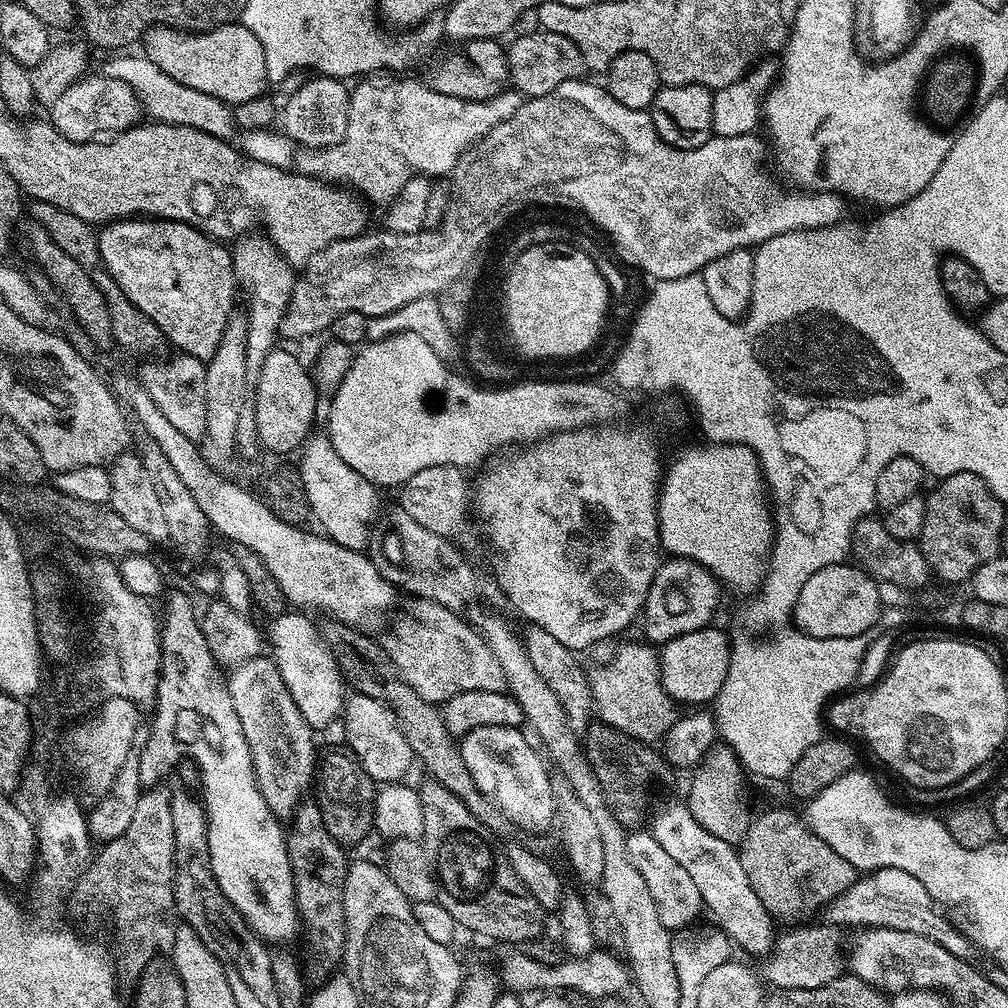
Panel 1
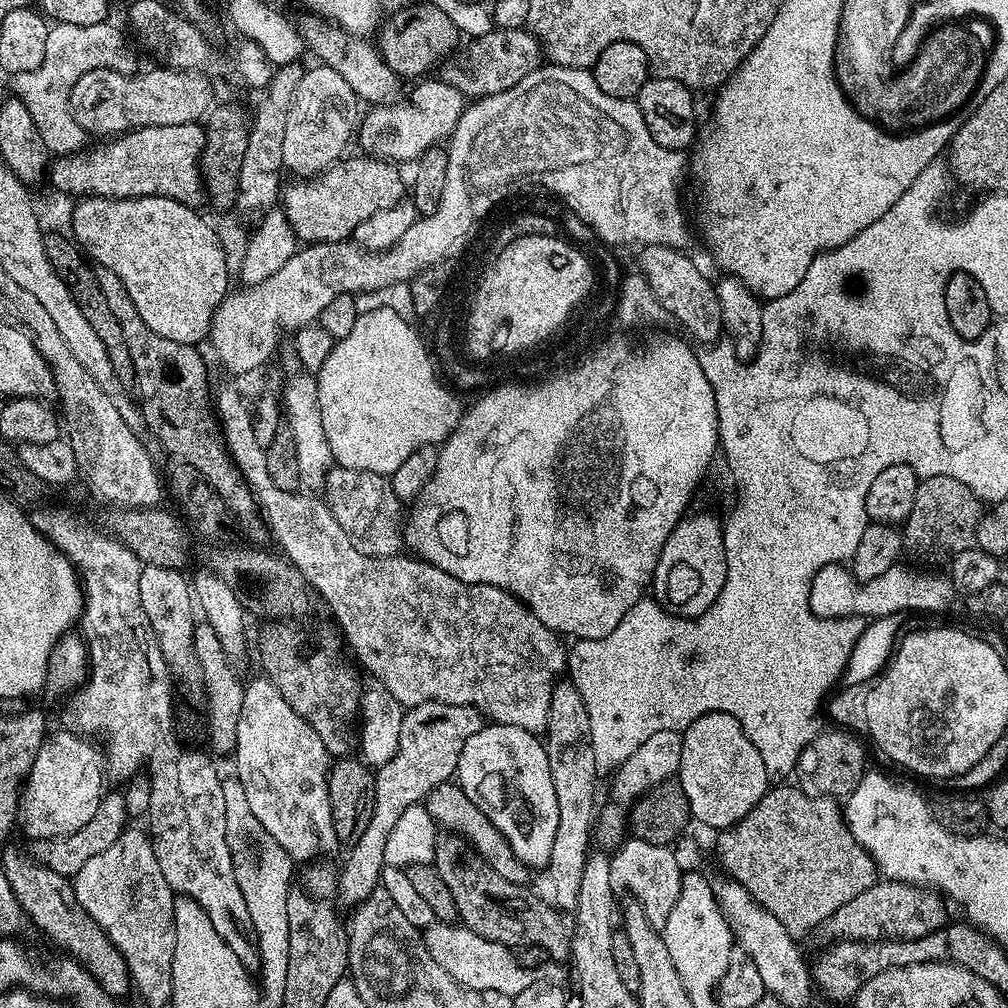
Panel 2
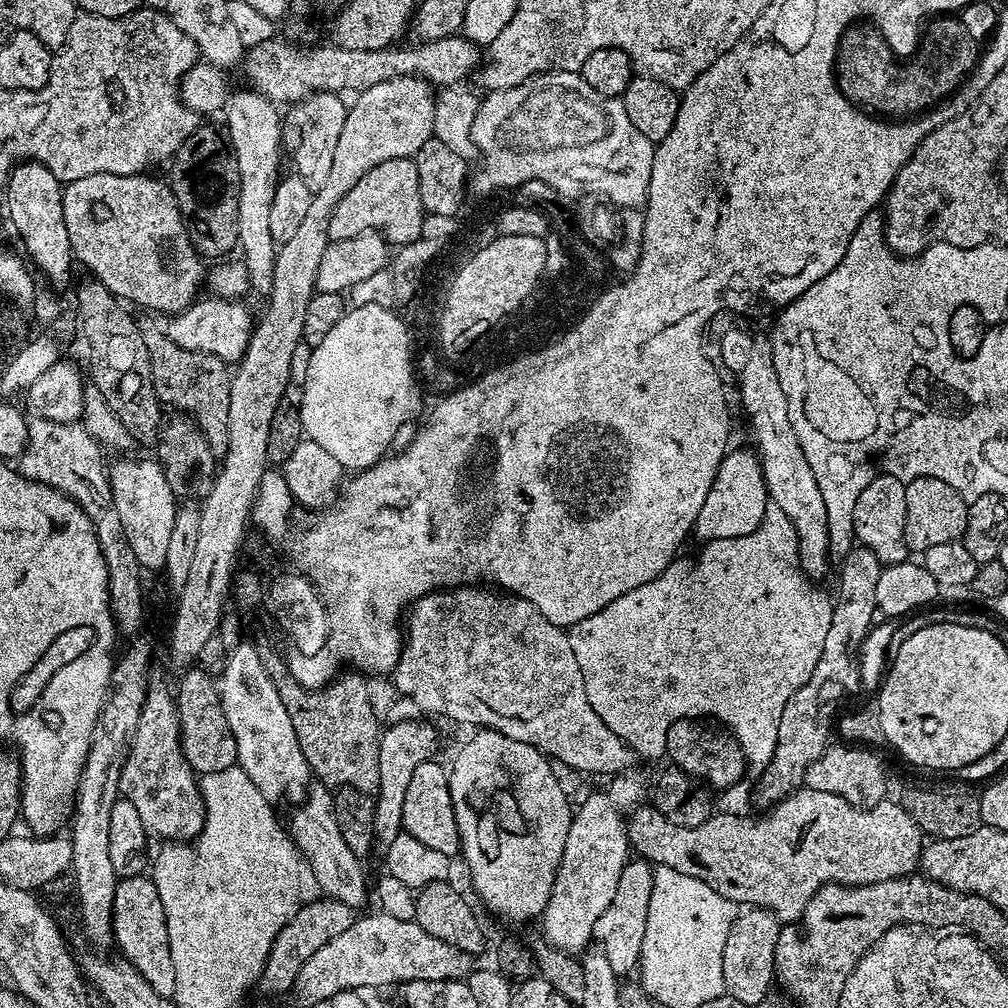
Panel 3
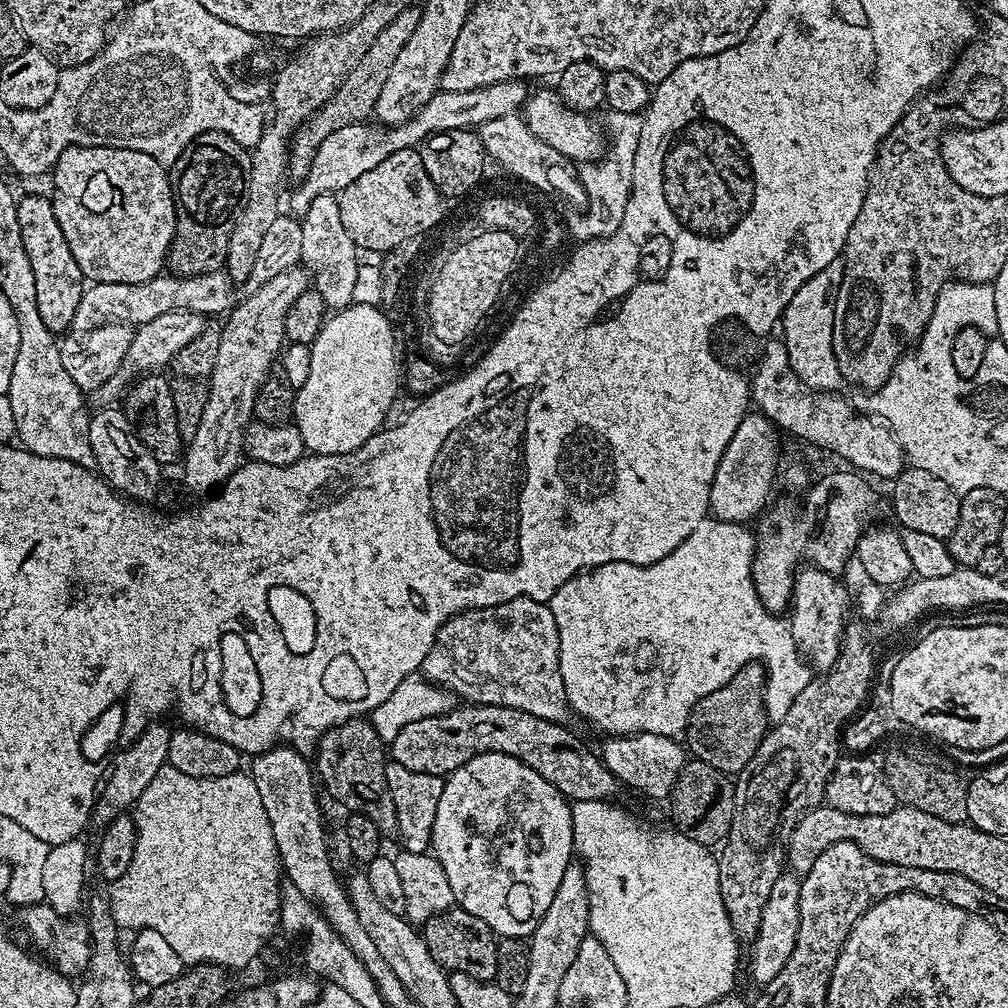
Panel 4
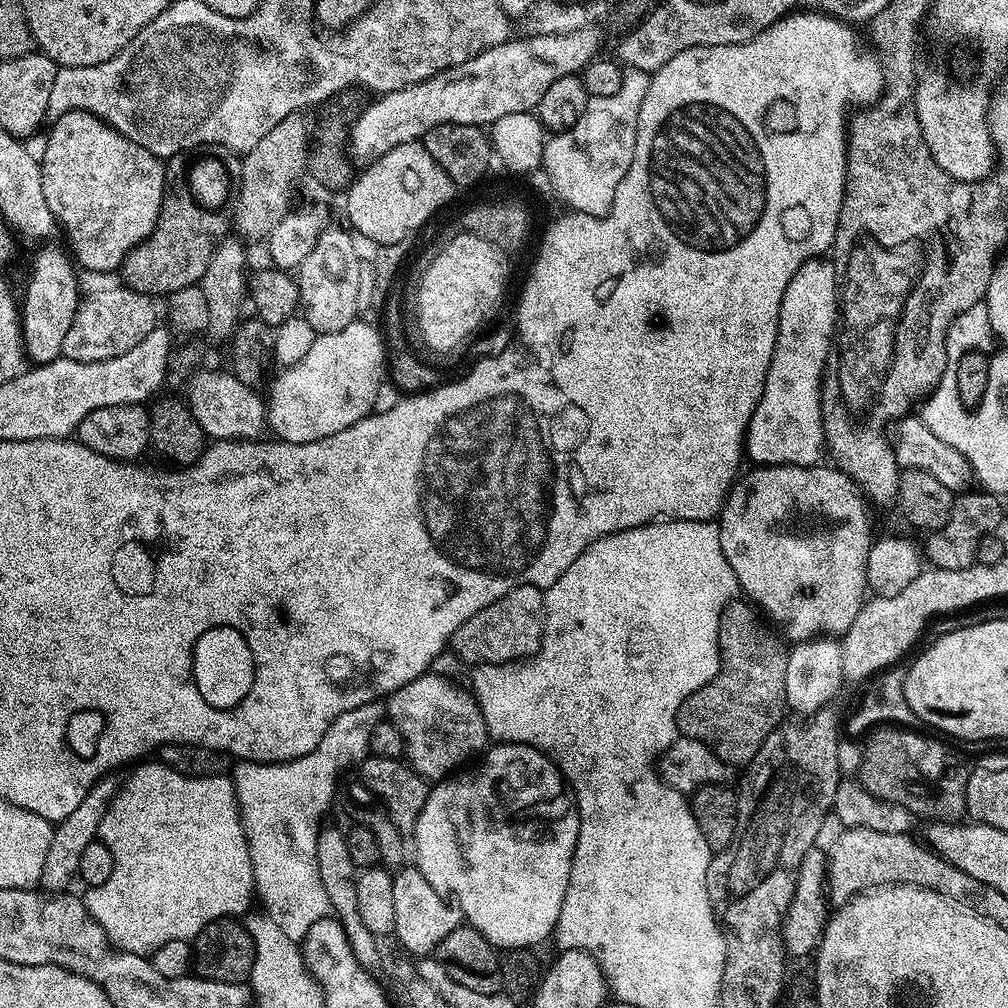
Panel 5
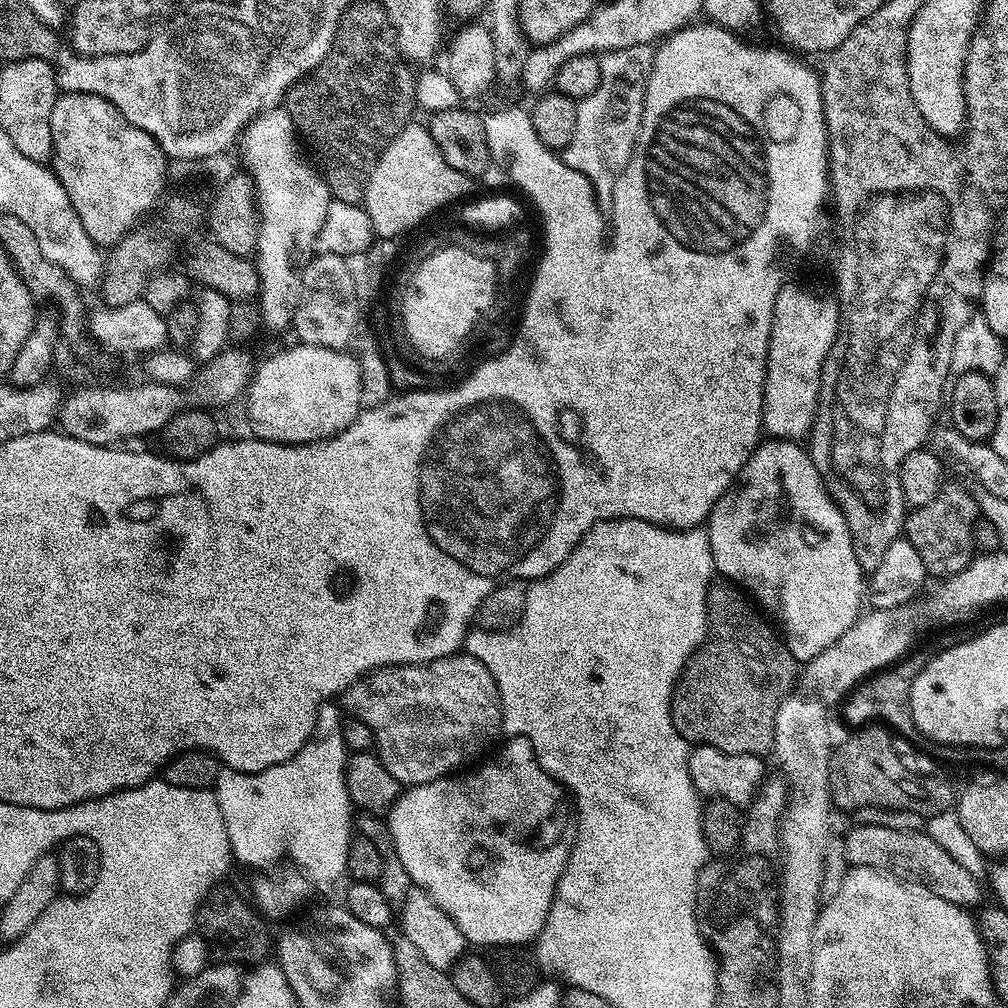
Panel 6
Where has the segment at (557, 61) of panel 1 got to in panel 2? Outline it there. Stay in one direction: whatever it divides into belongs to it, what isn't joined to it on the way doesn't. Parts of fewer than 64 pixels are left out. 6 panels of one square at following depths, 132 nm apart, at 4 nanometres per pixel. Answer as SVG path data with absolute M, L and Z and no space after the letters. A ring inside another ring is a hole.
M497 27L485 36L469 39L467 43L468 49L449 59L438 72L439 79L454 86L454 90L466 98L502 94L502 90L510 90L510 86L518 86L522 78L533 75L542 64L541 46L535 36L524 28Z

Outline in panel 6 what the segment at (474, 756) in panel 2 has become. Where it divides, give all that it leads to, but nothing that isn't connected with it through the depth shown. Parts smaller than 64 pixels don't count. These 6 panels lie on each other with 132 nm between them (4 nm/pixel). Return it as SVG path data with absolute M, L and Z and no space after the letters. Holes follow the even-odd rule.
M514 736L503 742L505 743L504 749L489 764L484 764L481 768L474 769L473 772L464 770L459 774L441 776L439 780L405 787L386 813L388 829L394 834L394 846L398 850L398 858L402 858L402 866L406 866L406 874L410 874L415 887L430 894L430 898L434 898L434 902L438 902L438 906L442 906L442 910L446 910L446 914L450 914L450 918L454 918L458 930L462 930L464 939L469 945L524 946L527 945L524 944L527 940L528 943L535 941L544 928L550 906L556 899L556 887L560 881L560 875L564 872L572 843L576 840L576 816L574 815L573 801L566 798L565 789L561 787L556 777L551 776L540 765L532 743L524 736Z

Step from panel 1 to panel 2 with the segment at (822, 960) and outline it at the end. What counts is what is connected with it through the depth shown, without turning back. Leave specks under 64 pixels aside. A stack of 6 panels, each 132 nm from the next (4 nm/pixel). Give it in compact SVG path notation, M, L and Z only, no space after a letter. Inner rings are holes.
M881 879L870 885L858 898L850 898L829 920L824 921L822 932L838 940L883 940L903 938L917 940L941 931L942 924L936 915L940 912L941 897L924 886L904 884L901 880Z

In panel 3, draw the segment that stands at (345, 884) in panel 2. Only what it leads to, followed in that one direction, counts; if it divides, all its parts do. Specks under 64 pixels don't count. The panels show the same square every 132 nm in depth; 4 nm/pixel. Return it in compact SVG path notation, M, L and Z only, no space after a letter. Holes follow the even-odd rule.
M427 719L398 720L385 727L380 734L378 750L378 790L374 794L374 826L376 839L381 845L388 845L398 838L402 830L402 805L406 798L406 789L410 786L410 778L414 770L422 762L433 759L436 753L436 728L427 724ZM319 899L312 900L309 904L308 901L301 903L294 918L290 918L290 922L282 928L278 938L274 940L274 946L266 958L258 981L258 988L261 988L266 995L280 996L283 992L291 993L295 989L296 979L302 966L306 966L306 962L310 962L310 957L321 946L326 946L326 942L330 942L330 938L338 938L338 934L350 930L350 926L356 921L357 913L350 906L338 900Z

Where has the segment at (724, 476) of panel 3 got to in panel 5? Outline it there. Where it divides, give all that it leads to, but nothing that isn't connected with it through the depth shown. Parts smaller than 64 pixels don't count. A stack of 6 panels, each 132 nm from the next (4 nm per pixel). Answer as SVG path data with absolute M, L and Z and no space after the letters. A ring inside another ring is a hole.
M816 257L803 263L787 283L779 311L779 332L775 352L767 371L762 398L755 407L745 436L745 455L756 466L792 464L815 467L826 452L824 420L821 418L820 394L827 361L832 352L839 317L839 291L835 264Z

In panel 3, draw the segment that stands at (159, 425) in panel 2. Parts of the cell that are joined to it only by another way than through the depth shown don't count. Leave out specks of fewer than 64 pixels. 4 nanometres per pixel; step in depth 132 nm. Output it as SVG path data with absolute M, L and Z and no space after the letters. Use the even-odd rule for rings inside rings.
M145 327L142 335L148 351L148 365L154 382L154 390L156 396L160 399L161 405L173 404L176 407L173 409L177 413L196 417L196 424L202 430L202 434L206 434L212 451L223 454L228 445L228 423L230 422L230 386L232 385L232 377L229 365L222 358L210 356L207 352L185 350L183 346L178 346L178 342L174 342L168 337L167 331L160 329L159 332L156 328Z

